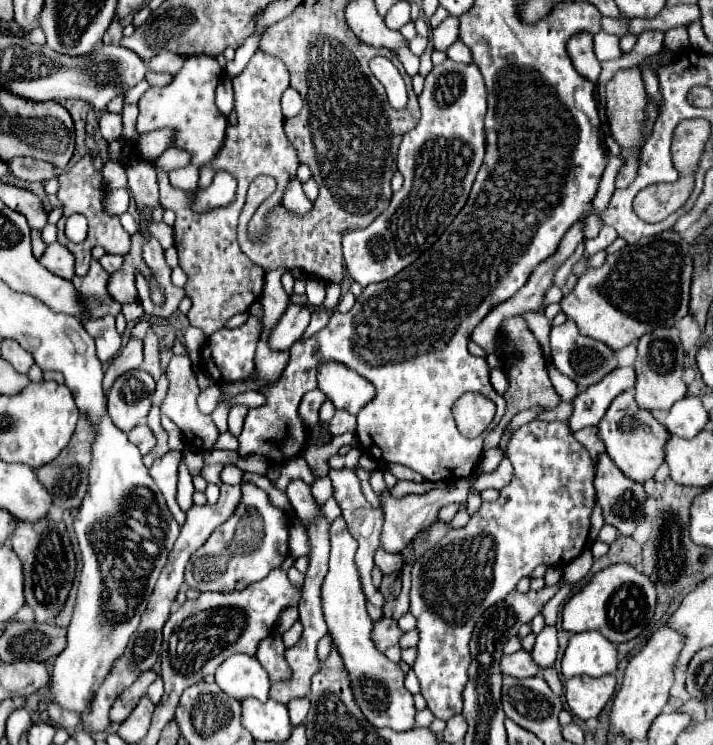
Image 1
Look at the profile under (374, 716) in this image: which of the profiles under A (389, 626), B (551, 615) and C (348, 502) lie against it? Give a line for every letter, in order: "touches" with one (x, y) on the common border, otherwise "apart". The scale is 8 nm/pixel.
A: touches (373, 641)
B: apart
C: touches (354, 556)

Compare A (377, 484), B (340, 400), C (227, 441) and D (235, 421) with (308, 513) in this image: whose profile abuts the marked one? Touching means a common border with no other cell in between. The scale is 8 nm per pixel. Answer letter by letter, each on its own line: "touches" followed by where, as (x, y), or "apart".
A: apart
B: apart
C: apart
D: apart

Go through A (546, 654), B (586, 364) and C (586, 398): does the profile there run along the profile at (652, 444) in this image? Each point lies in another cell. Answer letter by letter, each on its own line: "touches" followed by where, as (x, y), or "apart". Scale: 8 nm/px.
A: apart
B: apart
C: touches (611, 403)

